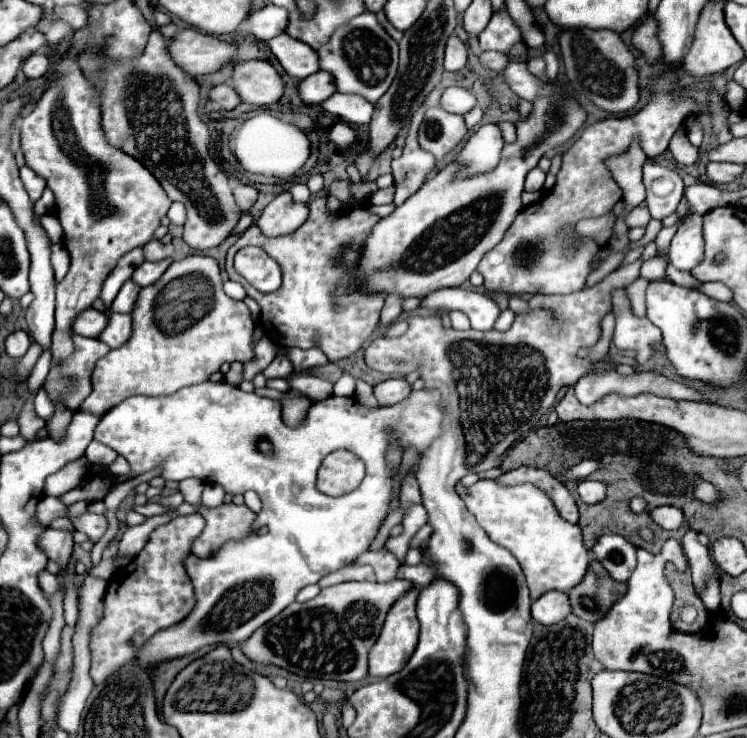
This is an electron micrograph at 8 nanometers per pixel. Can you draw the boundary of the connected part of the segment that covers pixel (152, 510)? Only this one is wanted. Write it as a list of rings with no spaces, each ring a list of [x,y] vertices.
[[[149,501],[147,505],[141,505],[141,507],[139,507],[139,505],[133,505],[133,511],[141,513],[141,515],[145,515],[145,517],[153,517],[153,515],[161,515],[161,513],[165,513],[165,511],[169,511],[169,509],[157,505],[157,503],[153,503],[153,501]]]

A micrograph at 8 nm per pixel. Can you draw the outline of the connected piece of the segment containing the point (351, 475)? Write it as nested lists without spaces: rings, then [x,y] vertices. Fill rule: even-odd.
[[[339,449],[325,457],[325,461],[319,469],[317,489],[329,497],[341,497],[341,495],[357,489],[364,477],[363,461],[355,453]]]

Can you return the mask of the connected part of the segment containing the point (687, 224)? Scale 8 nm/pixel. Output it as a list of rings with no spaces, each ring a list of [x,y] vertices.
[[[693,213],[681,219],[681,225],[671,241],[669,259],[677,269],[691,271],[703,261],[703,235],[701,235],[703,217]]]

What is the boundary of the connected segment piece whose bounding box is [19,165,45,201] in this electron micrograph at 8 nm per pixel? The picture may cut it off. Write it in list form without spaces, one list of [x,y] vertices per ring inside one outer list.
[[[23,165],[19,169],[19,173],[21,173],[21,181],[23,181],[23,185],[25,185],[31,201],[37,201],[41,197],[43,189],[45,189],[45,181],[33,169],[29,169],[27,165]]]

